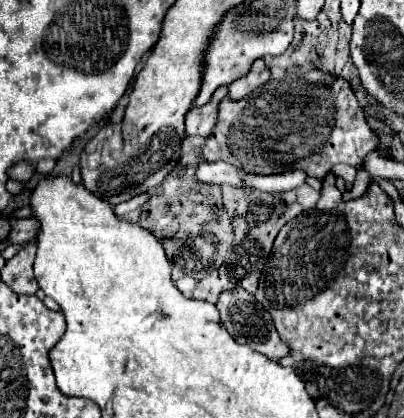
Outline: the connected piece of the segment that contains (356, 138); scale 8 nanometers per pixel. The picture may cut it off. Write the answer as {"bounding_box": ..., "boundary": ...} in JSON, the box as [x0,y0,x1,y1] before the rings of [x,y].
{"bounding_box":[202,69,378,177],"boundary":[[[318,69],[302,73],[302,75],[288,75],[284,79],[270,79],[250,95],[240,101],[232,101],[224,97],[218,109],[218,123],[212,133],[206,137],[202,155],[206,161],[226,161],[238,167],[244,173],[284,173],[292,169],[302,169],[310,177],[324,177],[334,163],[348,163],[352,167],[360,167],[366,153],[378,147],[378,137],[366,125],[364,111],[354,97],[354,91],[348,83]]]}

